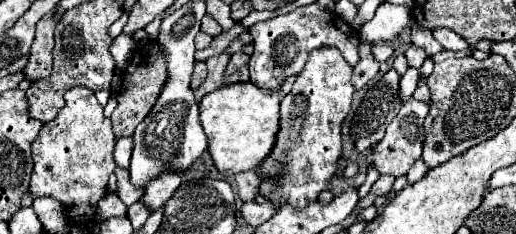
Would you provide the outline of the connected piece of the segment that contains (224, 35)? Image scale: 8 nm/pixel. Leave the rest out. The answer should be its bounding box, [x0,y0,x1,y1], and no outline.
[196,23,244,61]

